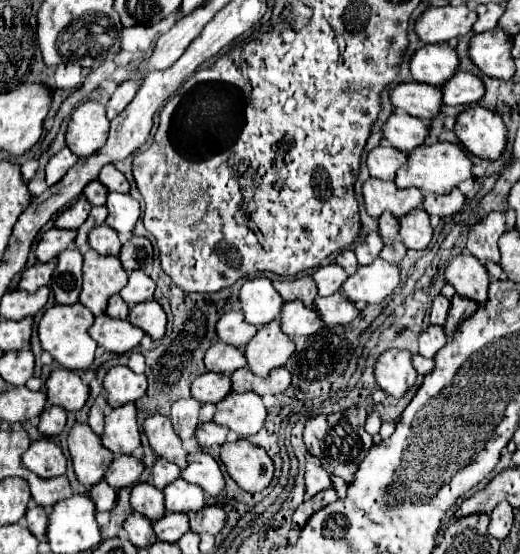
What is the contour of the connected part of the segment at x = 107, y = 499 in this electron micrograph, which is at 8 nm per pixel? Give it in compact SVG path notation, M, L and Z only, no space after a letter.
M105 480L95 484L91 488L89 496L95 502L97 510L113 510L117 506L117 490L113 486L109 486Z

